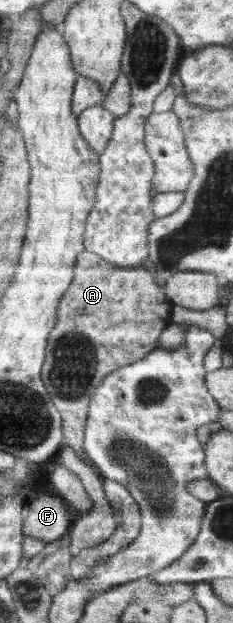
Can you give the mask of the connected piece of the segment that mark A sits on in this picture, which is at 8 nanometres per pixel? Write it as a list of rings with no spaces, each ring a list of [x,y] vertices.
[[[88,251],[80,252],[76,257],[74,281],[58,305],[58,323],[47,339],[41,379],[50,394],[50,399],[60,412],[63,443],[74,449],[78,457],[93,469],[94,465],[83,451],[84,426],[90,398],[95,388],[101,385],[112,371],[140,361],[157,347],[162,330],[171,323],[171,307],[164,287],[156,283],[154,275],[148,273],[147,269],[122,269]]]

